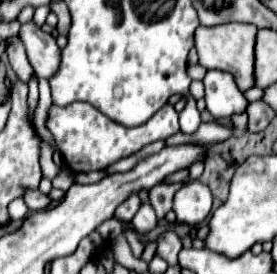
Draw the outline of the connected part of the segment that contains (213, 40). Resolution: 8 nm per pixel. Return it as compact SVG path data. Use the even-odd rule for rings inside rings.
M226 22L222 26L198 26L194 34L194 46L198 50L200 64L208 70L226 70L234 76L236 86L244 92L254 86L254 40L256 26L242 22Z

